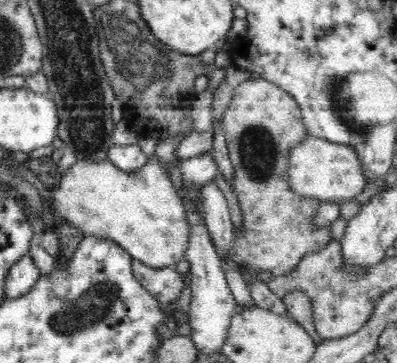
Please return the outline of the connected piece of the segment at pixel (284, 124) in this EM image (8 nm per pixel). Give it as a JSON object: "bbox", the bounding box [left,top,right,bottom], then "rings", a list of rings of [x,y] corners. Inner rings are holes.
{"bbox":[220,78,333,277],"rings":[[[249,78],[235,88],[234,96],[222,115],[220,129],[226,137],[229,160],[233,164],[234,192],[243,216],[240,232],[234,235],[230,259],[239,267],[241,263],[247,263],[255,271],[270,271],[274,277],[295,272],[305,254],[321,251],[333,239],[330,225],[315,226],[315,217],[322,203],[300,198],[288,185],[288,157],[293,148],[308,139],[299,104],[278,85],[263,78]]]}

